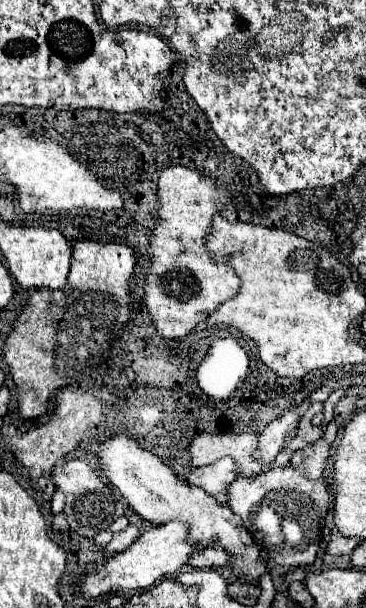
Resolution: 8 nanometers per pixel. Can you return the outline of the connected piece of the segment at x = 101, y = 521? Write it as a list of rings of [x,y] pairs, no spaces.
[[[65,460],[59,462],[51,472],[53,484],[57,490],[61,490],[67,496],[65,502],[65,516],[69,522],[71,532],[79,534],[81,538],[93,538],[101,530],[109,530],[111,524],[125,514],[125,500],[115,492],[113,486],[105,484],[103,478],[85,462],[85,460]]]

